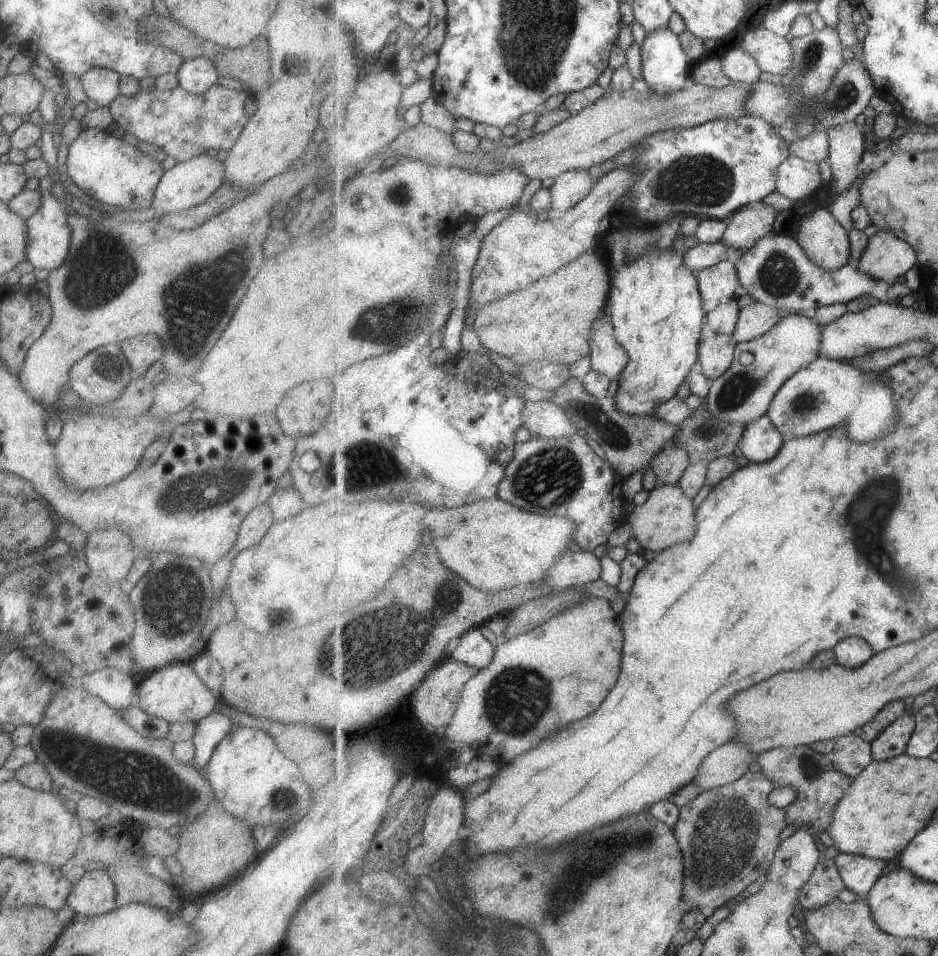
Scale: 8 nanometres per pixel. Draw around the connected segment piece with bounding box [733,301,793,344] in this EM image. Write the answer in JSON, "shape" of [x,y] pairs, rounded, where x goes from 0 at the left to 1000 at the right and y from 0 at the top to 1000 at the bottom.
{"shape":[[[804,315],[794,320],[788,329],[788,335],[781,351],[788,359],[803,356],[820,347],[834,333],[845,327],[840,322],[830,322]]]}

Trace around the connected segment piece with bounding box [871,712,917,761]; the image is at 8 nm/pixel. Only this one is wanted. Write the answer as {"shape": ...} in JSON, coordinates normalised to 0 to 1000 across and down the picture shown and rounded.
{"shape":[[[975,745],[969,748],[963,748],[961,751],[957,751],[950,759],[947,759],[941,767],[938,768],[929,778],[930,786],[932,789],[933,796],[942,796],[946,794],[954,793],[955,791],[962,790],[967,787],[968,780],[977,763],[977,749]]]}

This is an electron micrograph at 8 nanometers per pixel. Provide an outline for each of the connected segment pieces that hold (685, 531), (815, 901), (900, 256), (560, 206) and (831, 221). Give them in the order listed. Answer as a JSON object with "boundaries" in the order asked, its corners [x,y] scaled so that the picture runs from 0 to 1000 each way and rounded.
{"boundaries":[[[[721,504],[698,509],[691,516],[690,523],[677,529],[670,547],[673,549],[675,560],[681,567],[682,573],[694,577],[705,577],[707,574],[736,566],[743,556],[742,527],[740,522],[730,519]]],[[[876,893],[866,917],[853,931],[852,946],[856,952],[871,952],[892,940],[893,935],[901,929],[902,925],[891,905],[891,899]]],[[[935,241],[914,275],[918,285],[941,293],[948,299],[969,280],[979,276],[979,266],[969,251],[959,250],[952,242]]],[[[609,177],[593,186],[588,199],[590,225],[610,219],[631,199],[634,191],[627,177]]],[[[885,218],[870,219],[859,225],[852,238],[849,250],[871,278],[891,283],[907,275],[906,242],[890,230]]]]}

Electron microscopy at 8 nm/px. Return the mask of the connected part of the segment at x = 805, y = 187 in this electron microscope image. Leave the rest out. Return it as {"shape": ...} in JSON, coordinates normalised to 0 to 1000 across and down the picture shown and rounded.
{"shape":[[[843,162],[828,177],[827,199],[845,213],[862,207],[869,199],[881,192],[875,186],[873,171]]]}

